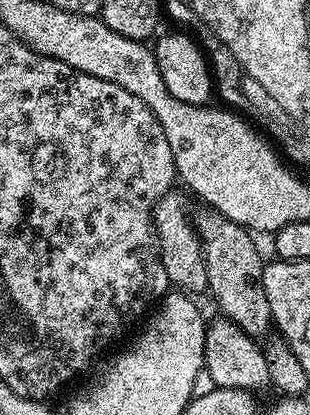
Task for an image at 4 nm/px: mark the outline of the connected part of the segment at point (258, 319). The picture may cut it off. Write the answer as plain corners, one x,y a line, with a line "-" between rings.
210,210
205,214
209,215
196,216
195,226
197,236
201,239
201,250
205,253
207,281
209,282
208,294
213,294
213,299
217,302
218,309
221,310
218,312
237,325
243,333
254,337
268,336
273,327
273,318
271,317
271,305
267,305
267,293
263,289
263,269
266,260
261,259
261,251
257,248
256,241
253,240
256,238
246,228
223,217
218,211

